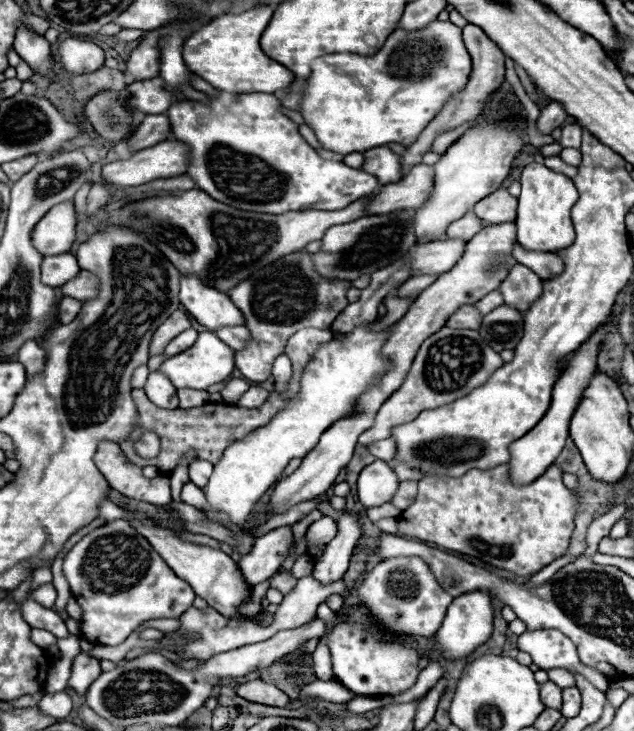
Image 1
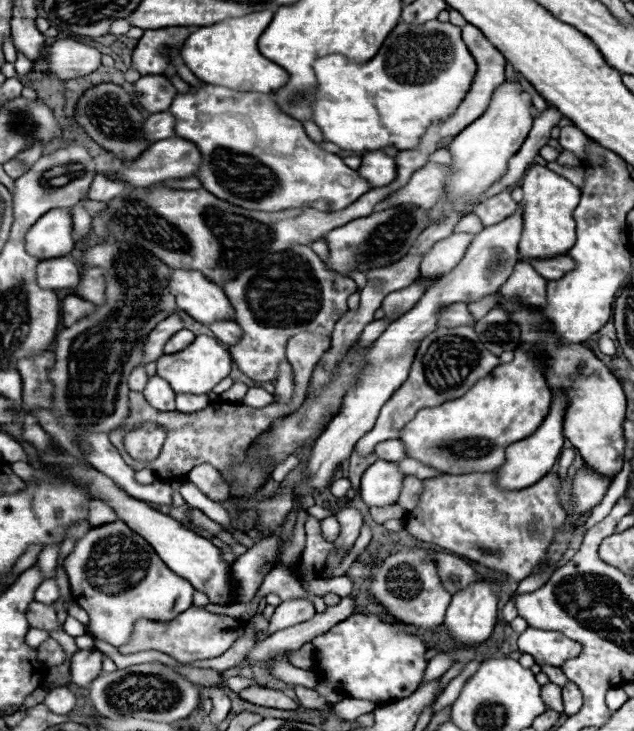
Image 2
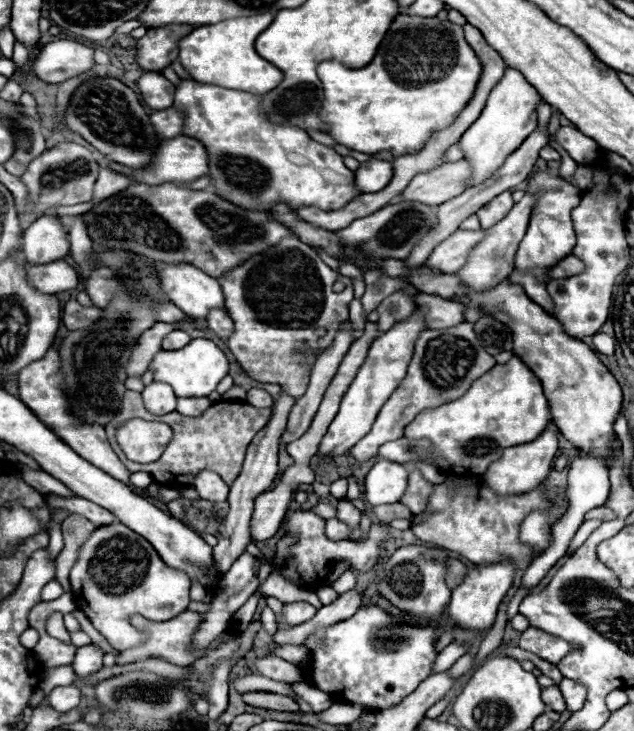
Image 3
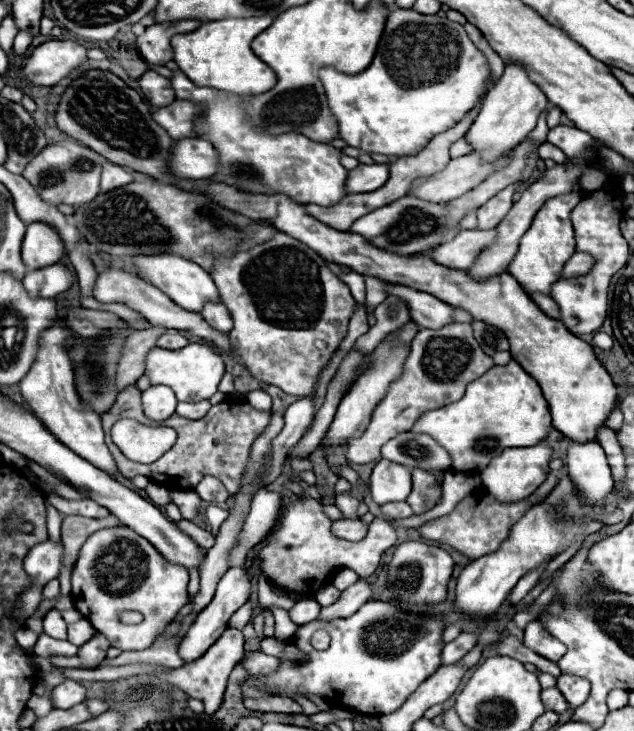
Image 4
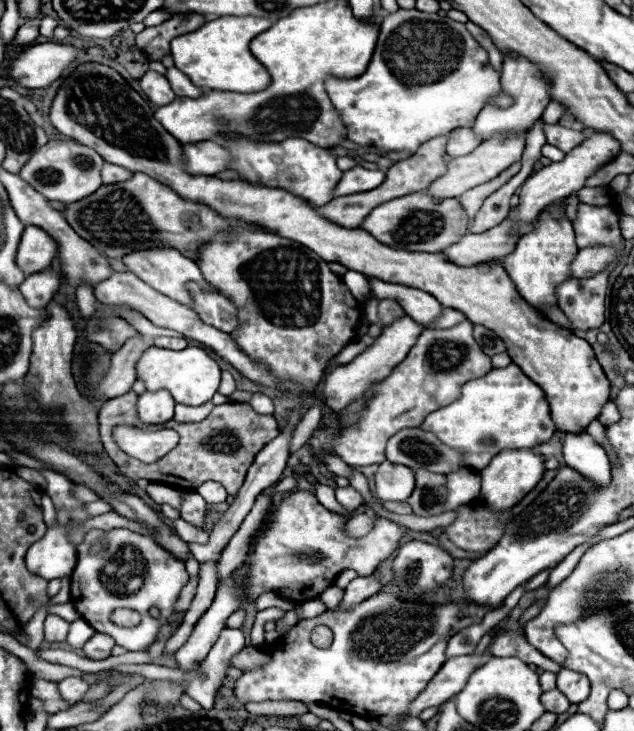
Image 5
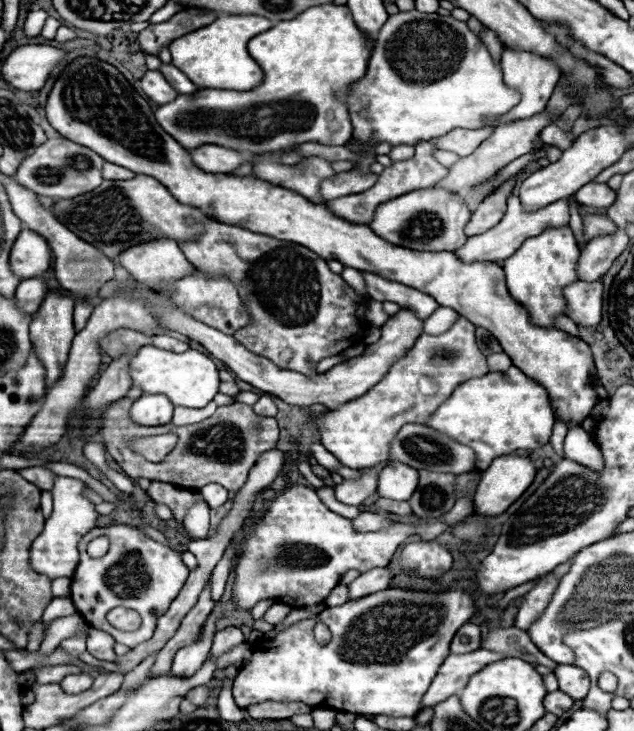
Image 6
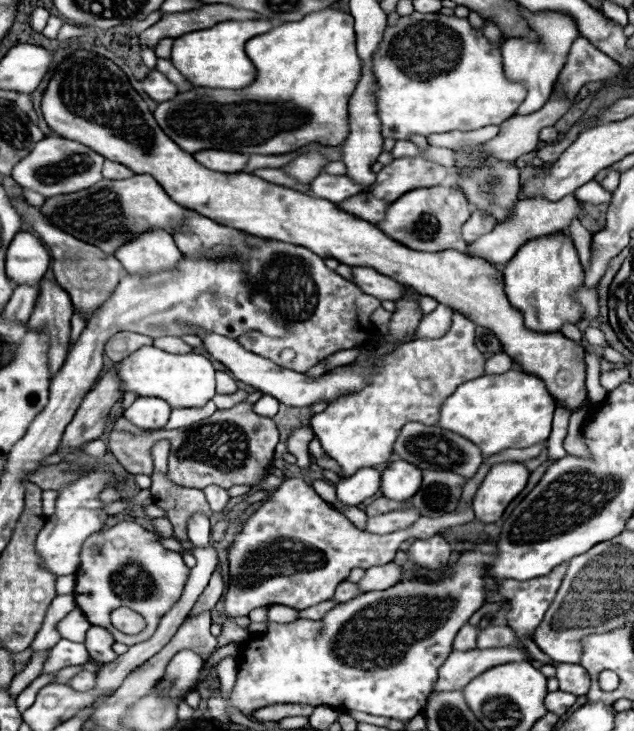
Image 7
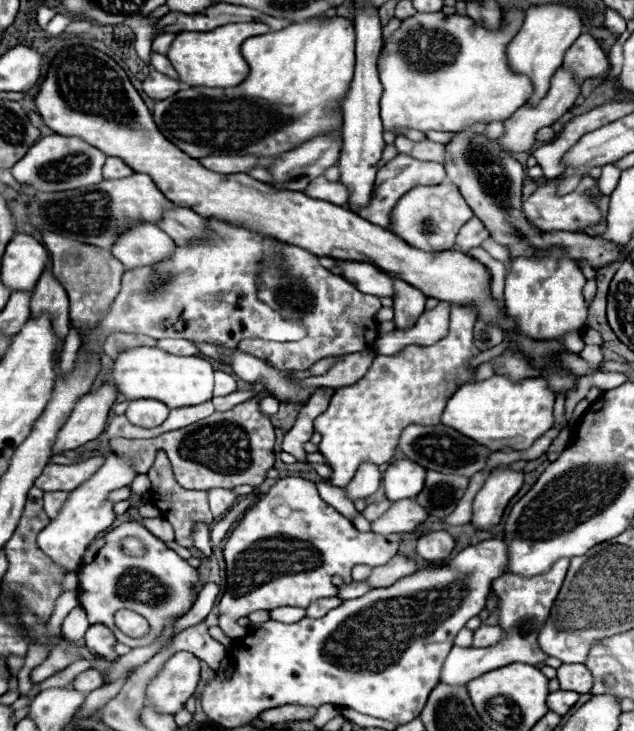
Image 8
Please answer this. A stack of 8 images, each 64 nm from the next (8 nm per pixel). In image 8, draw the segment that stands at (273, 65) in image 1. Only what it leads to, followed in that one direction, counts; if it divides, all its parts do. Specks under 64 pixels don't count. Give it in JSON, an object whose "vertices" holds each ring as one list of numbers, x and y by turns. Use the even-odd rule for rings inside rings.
{"vertices":[[240,22,224,24,210,32,180,32,168,48,168,60,178,72,180,82,188,86,208,86,208,88,228,88,238,86,246,74,248,64,240,54,240,46,246,38,266,34,270,28,262,22]]}

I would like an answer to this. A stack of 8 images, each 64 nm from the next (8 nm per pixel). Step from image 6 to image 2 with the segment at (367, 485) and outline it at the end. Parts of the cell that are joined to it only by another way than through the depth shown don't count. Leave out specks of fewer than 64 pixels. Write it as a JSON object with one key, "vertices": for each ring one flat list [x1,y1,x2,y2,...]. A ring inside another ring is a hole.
{"vertices":[[342,506,338,512,336,512,336,518,342,526,342,532,340,532,340,538,334,542,340,550,346,550,354,544,354,540,358,538,360,534,360,526,362,526,362,516,356,508,350,508,350,506]]}

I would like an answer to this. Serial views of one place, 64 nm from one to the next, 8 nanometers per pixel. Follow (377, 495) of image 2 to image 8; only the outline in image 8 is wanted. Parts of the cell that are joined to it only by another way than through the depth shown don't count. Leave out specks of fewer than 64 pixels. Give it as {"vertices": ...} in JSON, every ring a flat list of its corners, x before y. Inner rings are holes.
{"vertices":[[412,460,392,462,384,472,384,490,388,500,396,502,414,498,424,488,424,476,426,468,420,468,420,464,412,464]]}

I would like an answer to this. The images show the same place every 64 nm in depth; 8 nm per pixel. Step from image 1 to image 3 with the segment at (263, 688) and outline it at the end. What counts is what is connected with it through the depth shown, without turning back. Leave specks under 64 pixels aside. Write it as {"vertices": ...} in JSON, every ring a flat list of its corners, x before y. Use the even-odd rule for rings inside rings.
{"vertices":[[244,692,242,694,244,702,254,708,266,708,266,710,278,710,278,712,298,712,298,704,280,694,270,694,270,692]]}

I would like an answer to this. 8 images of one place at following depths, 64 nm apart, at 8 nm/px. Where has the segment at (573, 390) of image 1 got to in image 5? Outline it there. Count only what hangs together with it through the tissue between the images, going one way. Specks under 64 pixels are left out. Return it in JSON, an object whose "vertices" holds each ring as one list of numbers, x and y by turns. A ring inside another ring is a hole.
{"vertices":[[504,450,498,456,494,456,490,466,486,466,480,474,482,474,482,490,478,502,498,512,518,504,538,484,538,480,544,474,544,458,534,450]]}

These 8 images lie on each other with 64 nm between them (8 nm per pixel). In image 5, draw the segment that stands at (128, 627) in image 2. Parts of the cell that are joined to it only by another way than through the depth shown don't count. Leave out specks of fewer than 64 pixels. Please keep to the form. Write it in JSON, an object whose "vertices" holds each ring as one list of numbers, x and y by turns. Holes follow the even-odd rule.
{"vertices":[[112,528,108,532,90,530,78,544,76,568,72,572,70,582,74,608,96,632,112,636,118,646,124,646,130,652,142,650,152,644,158,634,158,628,162,626,162,620,172,614,174,602,178,600,180,590,188,582,188,572,182,560,176,560,176,556,160,548,160,544,156,544,150,536,142,536,126,528],[96,538,106,538,108,548,98,556,90,556,88,548],[116,608,130,608,140,612,142,622,136,628,116,630,120,626,110,622,110,612]]}

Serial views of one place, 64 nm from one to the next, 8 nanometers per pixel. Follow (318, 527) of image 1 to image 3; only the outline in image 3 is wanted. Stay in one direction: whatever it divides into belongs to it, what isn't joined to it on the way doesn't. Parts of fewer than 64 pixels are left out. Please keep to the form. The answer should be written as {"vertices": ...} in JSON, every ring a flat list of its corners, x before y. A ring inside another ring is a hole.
{"vertices":[[330,518,330,520,326,520,326,536,332,540,360,540,362,530,360,528,348,528,344,522]]}

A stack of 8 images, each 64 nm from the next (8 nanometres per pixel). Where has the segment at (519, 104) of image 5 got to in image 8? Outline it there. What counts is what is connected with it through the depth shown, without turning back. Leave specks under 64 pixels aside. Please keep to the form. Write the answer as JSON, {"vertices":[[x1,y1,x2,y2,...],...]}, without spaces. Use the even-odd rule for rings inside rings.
{"vertices":[[540,4,540,8,528,8,526,20,520,32,514,36,512,44,506,48,508,64,514,72,530,76,534,84,534,94,528,102,538,102,540,96,548,92,552,72,556,72,562,66,564,52,574,44,574,40,584,32,584,20,580,12,570,4]]}

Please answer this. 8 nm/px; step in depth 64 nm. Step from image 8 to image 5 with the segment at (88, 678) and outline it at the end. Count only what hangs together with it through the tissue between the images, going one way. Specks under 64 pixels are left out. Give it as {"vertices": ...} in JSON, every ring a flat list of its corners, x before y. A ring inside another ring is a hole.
{"vertices":[[70,676,70,678,64,678,62,682,58,682,58,688,60,688,60,694,66,702,78,702,82,700,84,692,90,688,90,684,84,680,84,678,76,678,76,676]]}

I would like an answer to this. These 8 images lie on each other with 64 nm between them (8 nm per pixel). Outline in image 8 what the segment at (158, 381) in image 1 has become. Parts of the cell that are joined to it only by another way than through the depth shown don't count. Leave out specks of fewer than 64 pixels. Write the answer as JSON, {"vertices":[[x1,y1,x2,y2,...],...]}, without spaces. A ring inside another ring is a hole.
{"vertices":[[132,400,126,408,126,418,134,426,156,428,168,418,168,406,158,400]]}

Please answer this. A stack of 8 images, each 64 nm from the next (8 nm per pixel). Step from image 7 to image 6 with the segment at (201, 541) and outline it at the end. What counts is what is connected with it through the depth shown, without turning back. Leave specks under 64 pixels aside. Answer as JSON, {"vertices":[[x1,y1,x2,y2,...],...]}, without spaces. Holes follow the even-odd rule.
{"vertices":[[204,502,194,504,188,510,188,514,184,516,184,528,196,540,202,540,202,538,206,540,208,538,208,526,210,526,208,522,210,522,208,520,208,506]]}

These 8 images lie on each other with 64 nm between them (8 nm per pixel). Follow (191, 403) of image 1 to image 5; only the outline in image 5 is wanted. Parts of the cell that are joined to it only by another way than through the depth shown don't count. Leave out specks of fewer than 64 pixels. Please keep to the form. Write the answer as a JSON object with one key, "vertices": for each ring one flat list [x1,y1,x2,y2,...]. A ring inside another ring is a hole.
{"vertices":[[206,402,202,406,184,406,184,404,176,404,176,414,174,414,174,420,176,422,200,422,204,420,210,412,212,412,214,404,212,402]]}

